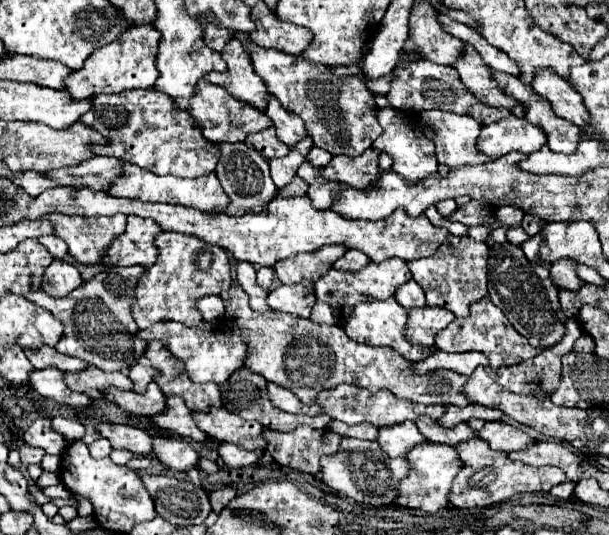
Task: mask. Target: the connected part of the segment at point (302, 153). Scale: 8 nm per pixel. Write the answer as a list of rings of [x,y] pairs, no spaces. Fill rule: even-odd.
[[[307,136],[307,138],[301,140],[295,148],[291,148],[291,152],[289,152],[285,158],[271,160],[271,162],[269,162],[269,166],[271,166],[271,178],[273,178],[273,182],[275,182],[275,186],[277,186],[279,190],[293,182],[293,178],[295,178],[295,174],[297,174],[297,168],[305,162],[307,152],[311,150],[311,146],[313,146],[311,136]]]

